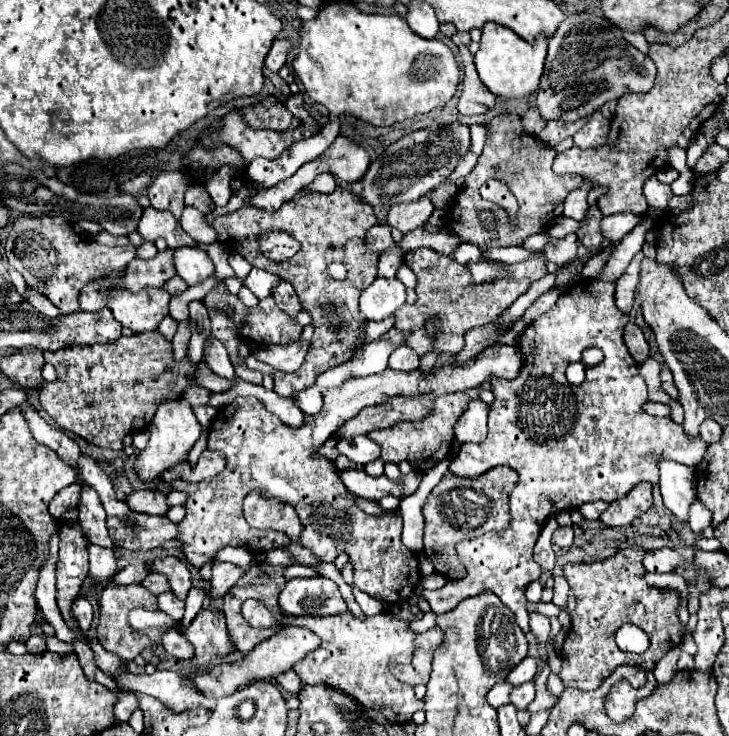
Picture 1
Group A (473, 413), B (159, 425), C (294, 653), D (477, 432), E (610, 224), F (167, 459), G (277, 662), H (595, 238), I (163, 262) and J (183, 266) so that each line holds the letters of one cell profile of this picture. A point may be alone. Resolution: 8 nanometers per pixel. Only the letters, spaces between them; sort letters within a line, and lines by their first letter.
A D
B F
C G
E
H
I
J

